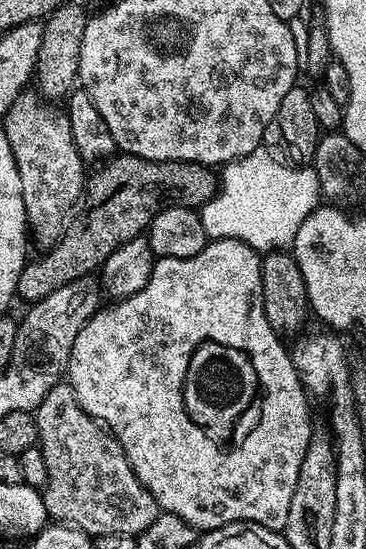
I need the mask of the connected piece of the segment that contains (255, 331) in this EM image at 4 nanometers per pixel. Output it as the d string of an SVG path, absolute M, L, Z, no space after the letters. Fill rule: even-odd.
M215 239L215 240L213 240L213 241L210 241L210 242L207 242L207 244L206 244L206 248L205 248L205 249L204 249L204 250L202 250L202 251L201 251L201 252L200 252L200 253L196 253L196 254L195 254L195 255L193 255L193 256L192 256L192 257L184 257L184 258L183 258L183 259L181 259L181 258L180 258L180 257L168 257L168 258L167 258L167 259L163 259L163 258L159 258L159 259L158 259L158 260L157 260L157 262L155 262L155 264L154 264L154 268L153 268L153 269L152 269L152 271L151 271L151 276L150 276L150 277L148 277L148 281L147 281L147 284L146 284L146 285L144 285L144 287L143 287L143 288L142 288L142 289L140 289L140 291L139 291L139 292L136 292L136 293L135 293L135 295L132 295L132 296L128 296L128 297L126 297L126 298L123 298L123 299L122 299L122 300L121 300L121 301L118 301L118 302L115 302L115 303L114 303L114 304L113 304L113 305L112 305L112 306L115 306L115 307L106 307L106 308L104 308L104 307L105 307L105 306L103 306L103 307L102 307L102 308L101 308L101 309L98 309L98 310L95 310L95 311L94 311L94 312L93 312L93 314L92 314L92 315L94 315L94 314L95 314L95 315L94 315L94 316L92 316L92 317L91 317L91 319L90 319L90 316L89 316L89 318L87 318L87 319L86 319L86 320L85 320L85 322L83 322L83 324L82 324L82 328L81 328L81 329L80 329L80 333L76 333L76 341L75 341L75 342L74 342L74 344L73 344L73 345L72 345L72 353L71 353L71 354L70 354L70 366L69 366L69 368L68 368L68 382L69 382L69 384L70 384L70 388L71 388L71 389L73 389L73 391L74 391L74 392L75 392L75 393L76 393L76 397L77 397L77 398L78 398L78 404L79 404L79 405L80 405L80 406L82 406L82 408L83 408L83 409L85 409L85 410L86 410L86 411L87 411L87 412L88 412L88 414L90 414L90 415L91 415L91 416L92 416L92 418L94 418L94 419L96 419L96 420L98 420L98 422L99 422L99 423L101 423L101 424L103 424L103 425L105 425L105 426L106 426L106 427L107 427L107 428L108 428L108 430L109 430L109 432L110 432L110 434L111 434L111 435L113 435L113 436L114 436L114 438L115 438L115 439L117 439L117 441L118 441L118 444L119 444L119 445L121 445L121 447L122 447L122 448L123 448L123 449L124 449L124 453L125 453L125 454L126 454L126 456L127 456L127 457L128 457L128 461L129 461L129 462L130 462L130 468L132 468L132 470L134 470L134 472L135 472L135 473L136 473L136 477L137 477L137 478L138 478L138 480L140 480L140 481L141 481L141 483L142 483L142 484L143 484L143 485L145 485L145 486L146 486L146 488L147 488L147 489L148 489L148 493L152 493L152 497L153 497L153 498L154 498L154 500L155 500L155 501L157 501L157 503L158 503L158 505L159 505L159 508L161 508L161 510L162 510L162 511L163 511L163 512L165 512L165 514L167 514L167 515L175 515L175 516L176 516L176 517L180 517L180 518L181 518L181 519L183 519L183 520L184 520L184 521L188 521L188 525L192 525L192 526L193 526L193 527L195 527L195 528L196 528L196 529L197 529L197 530L198 530L198 531L199 531L199 532L202 532L202 533L205 533L205 532L208 532L208 531L215 531L215 530L216 530L216 528L217 528L217 527L226 527L226 526L227 526L227 525L229 525L229 524L230 524L230 523L248 523L248 524L251 524L251 525L257 525L257 526L260 526L260 527L267 527L267 529L269 529L269 530L270 530L270 531L276 531L276 532L281 532L281 531L282 531L282 530L283 530L283 528L285 528L285 526L286 526L286 522L287 522L287 521L288 521L288 511L289 511L289 505L291 505L291 504L292 504L292 497L293 497L293 491L294 491L294 490L295 490L295 489L296 489L296 487L297 487L297 477L298 477L298 471L299 471L299 470L300 470L300 469L301 469L301 463L302 463L302 462L303 462L303 461L304 461L304 457L305 457L305 451L306 451L306 450L307 450L307 449L308 449L308 445L309 445L309 441L310 441L310 438L311 438L311 432L312 432L312 425L310 425L310 411L309 411L309 409L308 409L308 408L306 408L306 400L308 400L308 395L307 395L307 393L306 393L306 391L305 391L305 390L304 390L304 388L303 388L303 386L302 386L302 381L301 381L301 379L299 379L299 378L298 378L298 370L297 370L297 369L295 369L295 367L294 367L294 363L293 363L293 362L292 362L292 360L291 360L291 359L290 359L290 351L289 351L289 350L287 350L287 348L285 348L285 349L284 349L284 348L282 348L282 345L284 345L284 343L283 343L283 340L282 340L282 339L281 339L281 338L279 338L279 337L278 337L278 335L277 335L277 334L276 334L276 333L275 333L275 332L274 332L274 331L273 331L273 329L272 329L272 328L270 328L270 327L269 327L269 323L268 323L268 318L267 318L267 317L265 317L265 309L264 309L264 305L263 305L263 304L262 304L262 281L263 281L263 278L264 278L264 272L262 272L262 269L263 269L263 270L264 270L264 263L263 263L263 260L262 260L262 259L261 259L261 258L260 258L260 255L259 255L259 252L257 252L257 251L254 251L254 250L253 250L253 249L251 249L251 247L249 247L249 246L248 246L248 245L247 245L247 244L246 244L246 243L242 243L242 242L241 242L241 240L239 240L239 239ZM256 383L258 383L258 387L260 387L260 393L258 393L258 395L260 395L260 397L268 397L268 399L272 399L272 403L276 403L276 405L274 405L274 409L276 409L276 407L278 407L278 405L280 405L280 409L284 409L284 411L280 411L280 413L282 413L282 415L284 415L284 425L282 425L282 431L284 431L284 437L280 437L280 439L278 439L278 441L280 441L280 443L276 443L276 445L280 445L280 451L276 451L276 453L270 453L270 455L268 455L268 459L270 459L270 457L274 457L274 459L276 459L276 461L268 461L268 463L260 463L260 465L254 465L254 463L250 463L250 465L246 465L246 471L244 471L244 473L242 473L242 471L238 471L238 469L242 469L242 467L244 467L244 465L226 465L226 459L224 459L224 457L222 457L222 455L224 455L224 453L222 453L222 449L220 449L220 445L222 445L222 437L226 437L226 435L228 435L228 431L227 431L227 429L231 429L231 428L230 428L230 421L234 421L234 417L236 417L236 415L238 415L238 411L242 411L242 407L244 407L244 405L246 405L246 403L248 403L248 399L250 399L250 395L252 395L252 391L254 391L254 385L256 385Z

